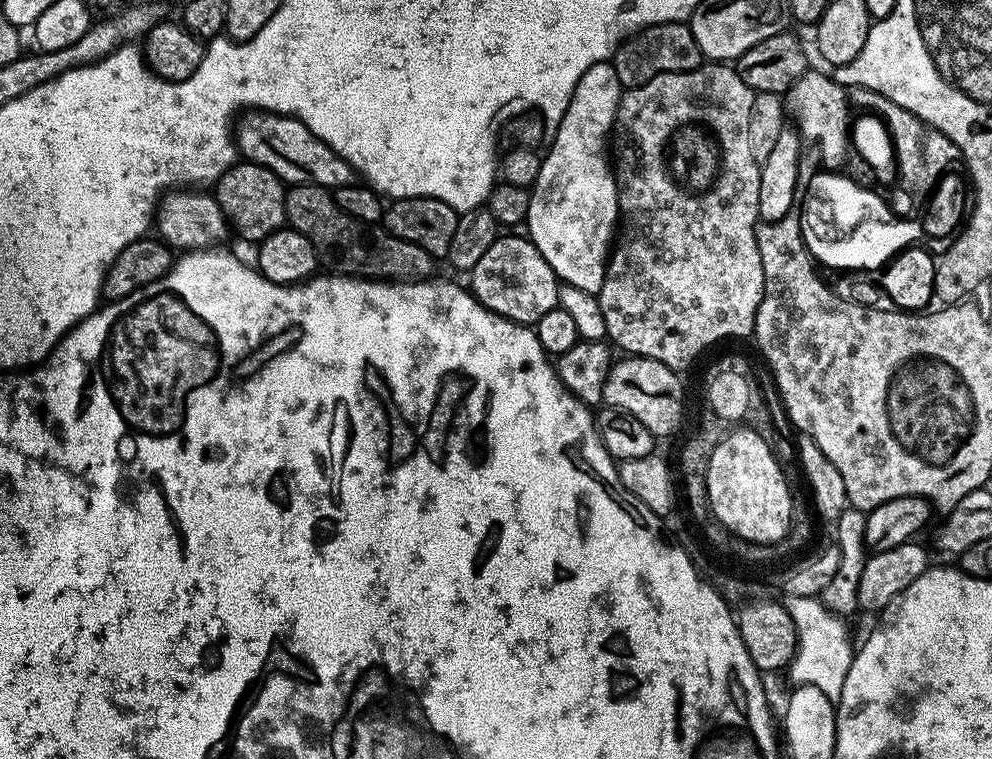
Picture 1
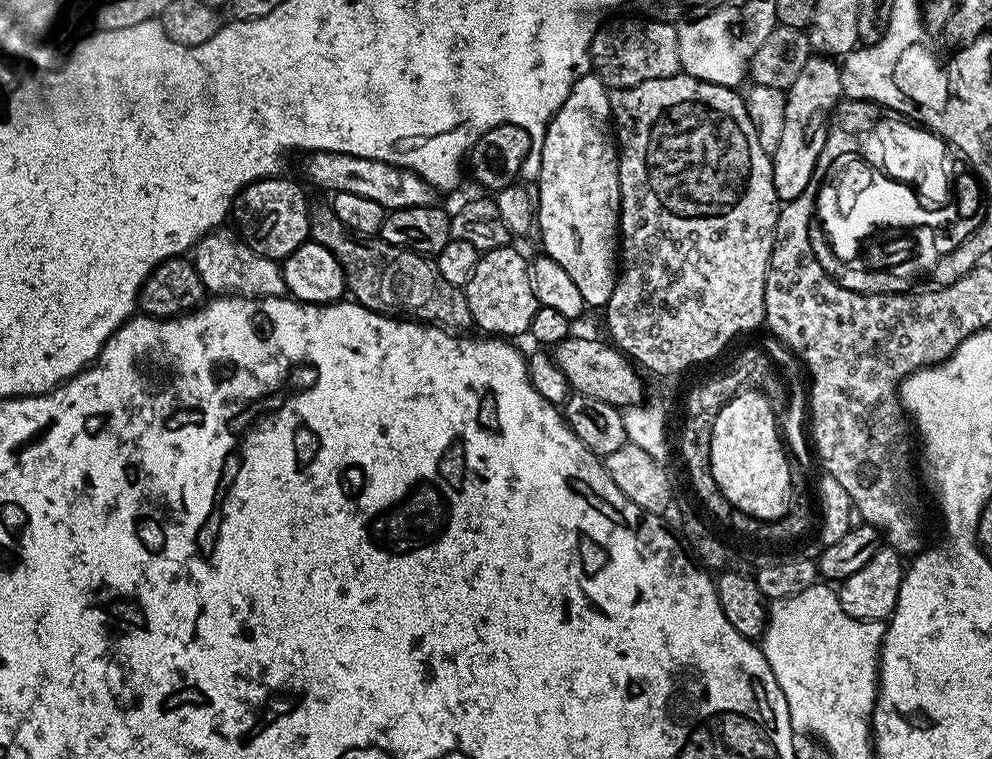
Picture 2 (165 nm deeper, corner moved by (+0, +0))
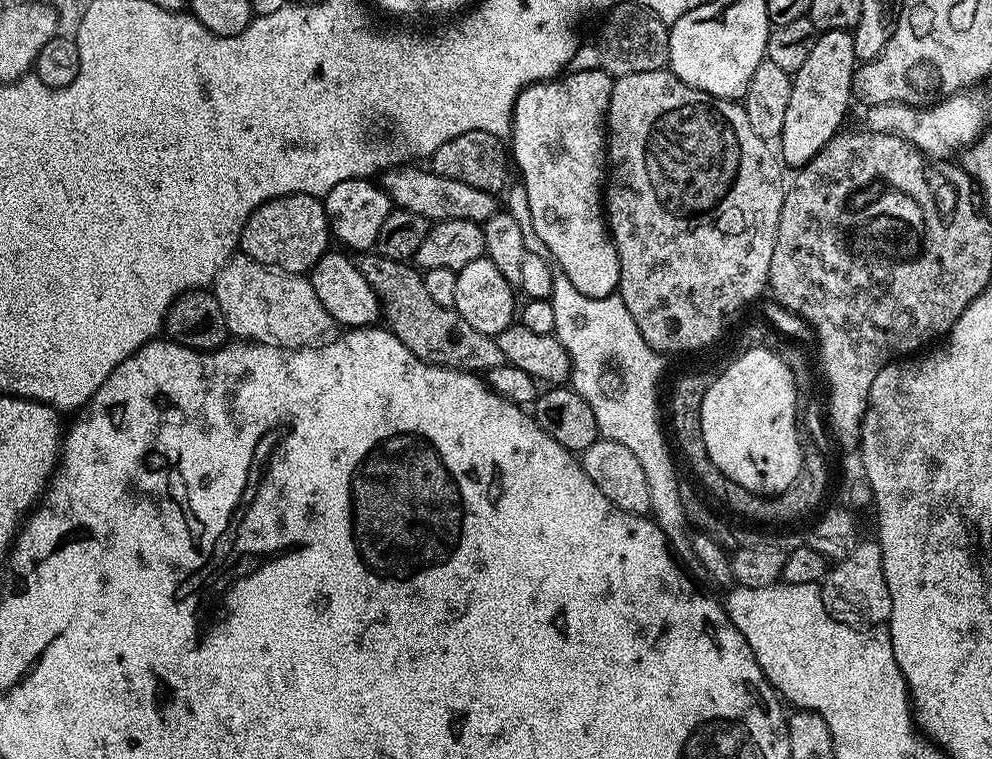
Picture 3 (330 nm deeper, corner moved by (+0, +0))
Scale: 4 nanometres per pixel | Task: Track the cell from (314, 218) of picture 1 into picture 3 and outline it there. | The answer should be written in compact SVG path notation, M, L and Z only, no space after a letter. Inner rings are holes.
M364 254L359 257L358 267L362 278L370 282L374 294L380 299L383 319L386 321L388 331L393 332L413 352L419 360L425 360L427 364L437 364L443 368L463 368L477 374L487 374L494 366L502 366L506 361L502 350L498 350L495 339L470 326L462 314L458 314L455 308L443 308L430 298L424 285L423 275L411 263L402 260L388 260L379 254Z

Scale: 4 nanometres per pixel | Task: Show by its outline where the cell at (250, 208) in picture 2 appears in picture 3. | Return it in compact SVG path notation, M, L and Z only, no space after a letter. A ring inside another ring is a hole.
M293 192L290 196L276 196L250 214L244 224L238 245L239 251L268 268L297 274L311 273L312 267L329 251L330 229L323 199Z

